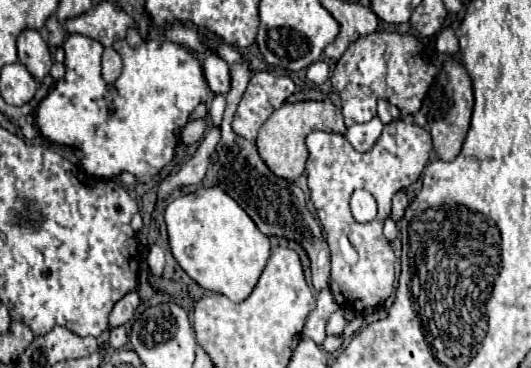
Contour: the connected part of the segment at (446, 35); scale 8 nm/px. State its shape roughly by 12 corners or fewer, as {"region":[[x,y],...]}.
{"region":[[443,28],[436,36],[440,53],[454,55],[459,50],[455,31]]}

